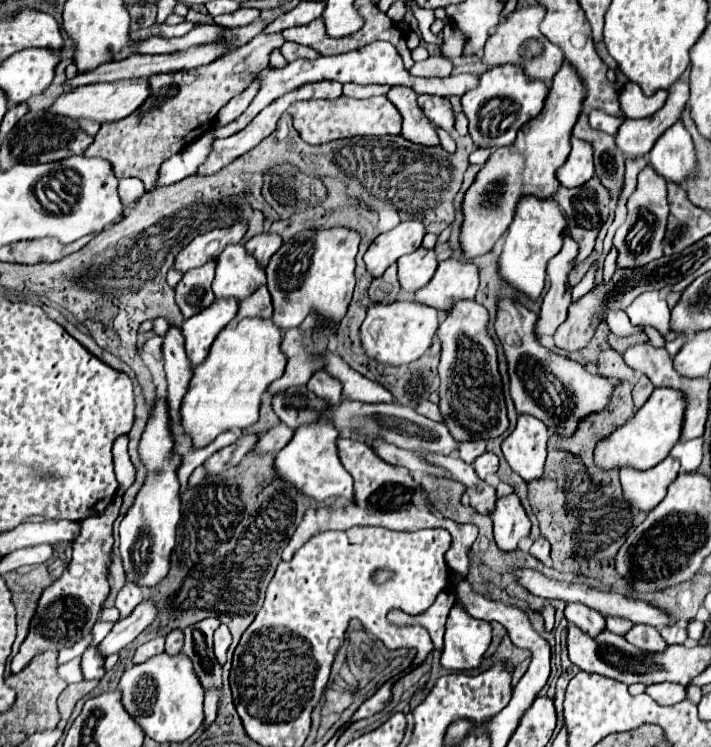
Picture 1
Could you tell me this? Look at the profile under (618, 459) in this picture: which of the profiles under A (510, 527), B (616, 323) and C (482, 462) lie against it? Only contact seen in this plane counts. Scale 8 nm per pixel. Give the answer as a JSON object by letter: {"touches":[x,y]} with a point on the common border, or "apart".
{"A":"apart","B":"apart","C":"apart"}

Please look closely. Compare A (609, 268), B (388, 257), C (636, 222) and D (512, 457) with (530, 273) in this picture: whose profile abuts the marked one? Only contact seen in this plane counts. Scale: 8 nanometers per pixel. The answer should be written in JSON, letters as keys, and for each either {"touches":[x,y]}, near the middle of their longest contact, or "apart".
{"A":"apart","B":"apart","C":"apart","D":"apart"}

